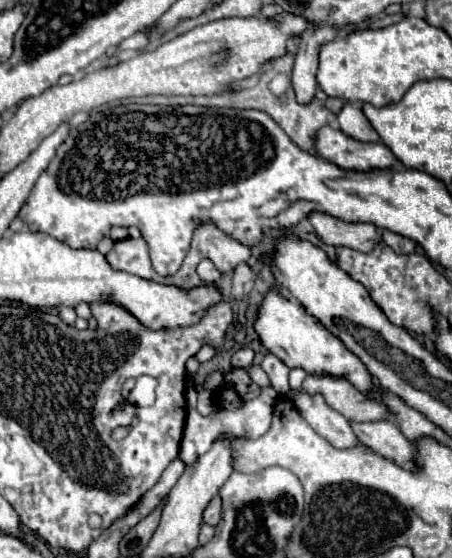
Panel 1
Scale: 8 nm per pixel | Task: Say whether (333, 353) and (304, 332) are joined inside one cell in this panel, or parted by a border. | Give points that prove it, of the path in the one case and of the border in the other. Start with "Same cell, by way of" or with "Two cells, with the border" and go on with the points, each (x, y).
Same cell, by way of (318, 345)

